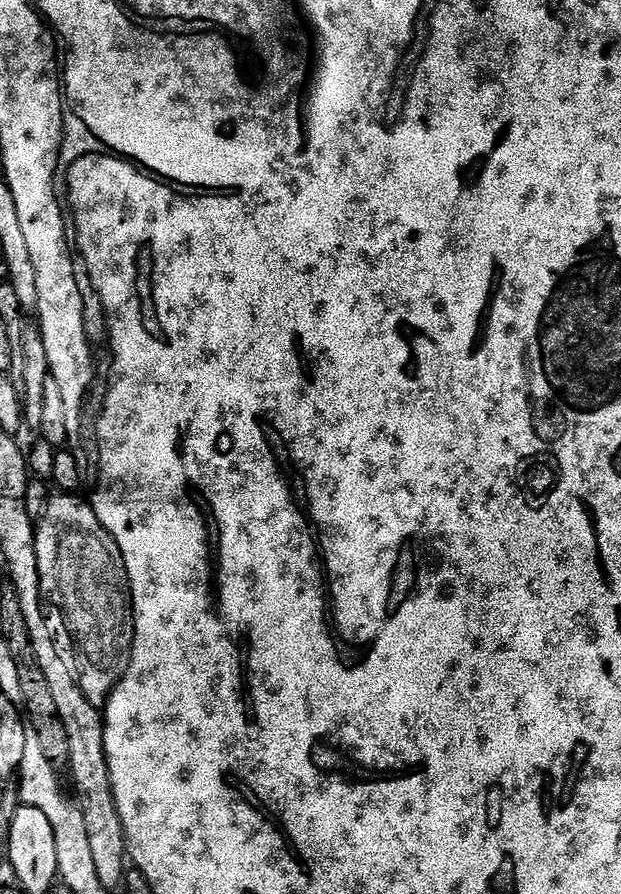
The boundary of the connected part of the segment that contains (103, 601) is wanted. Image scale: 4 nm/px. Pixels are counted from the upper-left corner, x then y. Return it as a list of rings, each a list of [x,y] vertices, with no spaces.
[[[56,494],[51,497],[46,506],[43,516],[39,517],[35,525],[36,530],[36,553],[38,554],[38,574],[40,575],[40,595],[45,601],[48,600],[56,607],[56,612],[60,615],[60,620],[64,623],[66,631],[72,635],[72,648],[76,651],[76,664],[74,660],[74,671],[80,682],[80,689],[84,691],[84,696],[97,706],[103,705],[107,701],[109,692],[116,687],[117,680],[121,679],[123,673],[128,670],[128,663],[132,660],[132,643],[136,637],[136,626],[132,615],[132,585],[128,583],[128,571],[126,562],[120,553],[120,547],[116,544],[116,539],[106,531],[102,522],[98,522],[98,514],[92,509],[91,503],[87,499],[79,500],[76,494]]]

